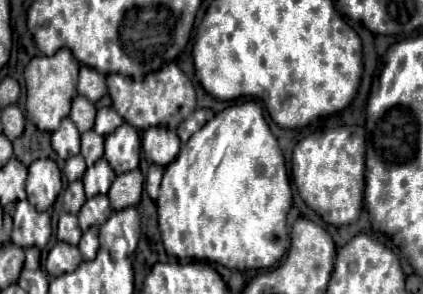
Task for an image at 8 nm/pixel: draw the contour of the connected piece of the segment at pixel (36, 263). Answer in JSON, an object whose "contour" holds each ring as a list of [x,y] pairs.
{"contour":[[[29,247],[25,249],[25,262],[24,267],[27,269],[39,269],[40,267],[41,251],[37,247]]]}

